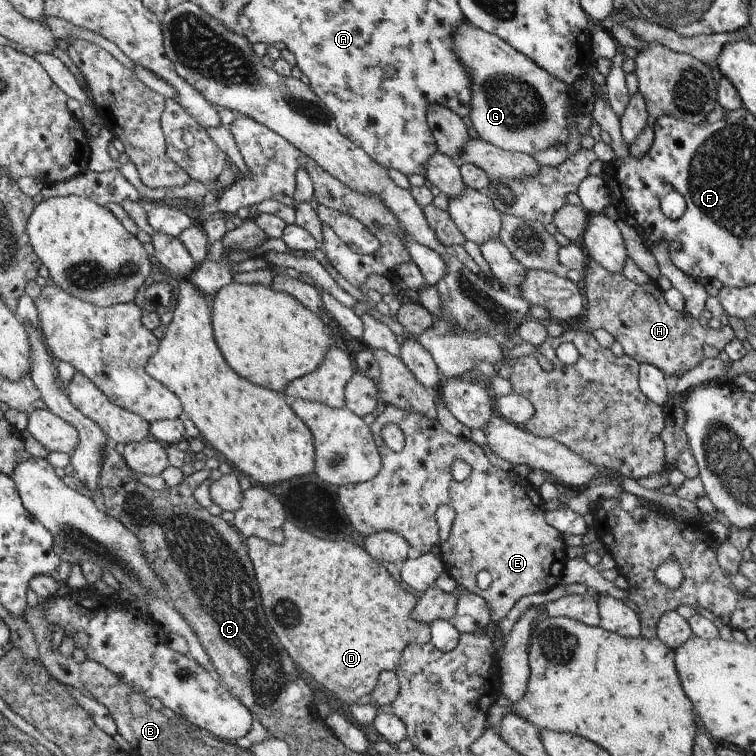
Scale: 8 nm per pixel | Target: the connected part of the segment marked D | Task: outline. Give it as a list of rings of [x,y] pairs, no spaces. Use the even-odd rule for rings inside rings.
[[[289,520],[285,521],[283,529],[285,539],[282,544],[266,542],[258,537],[248,539],[248,554],[251,554],[252,562],[255,563],[256,578],[259,590],[262,592],[263,606],[266,611],[267,621],[280,638],[283,647],[291,655],[296,666],[300,666],[306,674],[310,674],[318,684],[322,684],[326,690],[335,694],[343,703],[353,705],[361,704],[369,699],[371,692],[376,688],[378,677],[382,671],[394,671],[400,662],[403,650],[410,643],[424,644],[431,640],[431,625],[412,618],[411,612],[416,606],[416,598],[412,592],[406,592],[402,586],[388,573],[382,562],[372,558],[366,549],[346,540],[327,540],[318,538],[306,530],[300,529]]]

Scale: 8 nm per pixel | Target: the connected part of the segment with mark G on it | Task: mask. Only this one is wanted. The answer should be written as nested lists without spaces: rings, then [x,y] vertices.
[[[466,20],[456,27],[453,39],[453,49],[471,82],[471,109],[468,116],[482,140],[505,151],[529,155],[556,143],[566,145],[568,142],[568,111],[572,110],[574,101],[568,95],[567,84],[554,78],[525,54],[510,46],[508,42],[495,34],[476,28]]]

